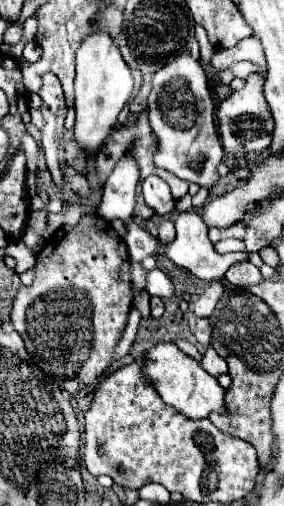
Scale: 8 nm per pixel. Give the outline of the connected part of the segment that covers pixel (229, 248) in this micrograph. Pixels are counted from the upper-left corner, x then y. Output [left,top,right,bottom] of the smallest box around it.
[214,238,244,254]

